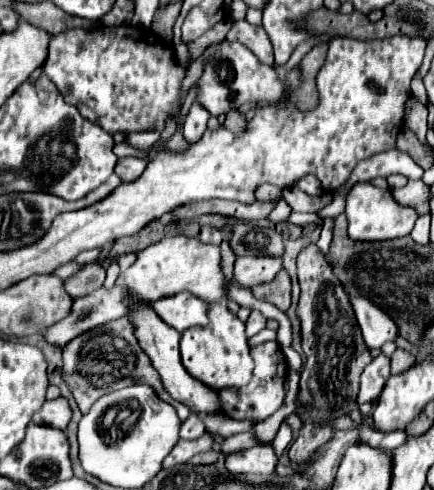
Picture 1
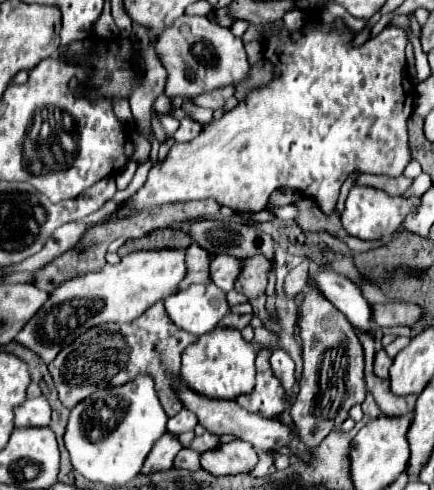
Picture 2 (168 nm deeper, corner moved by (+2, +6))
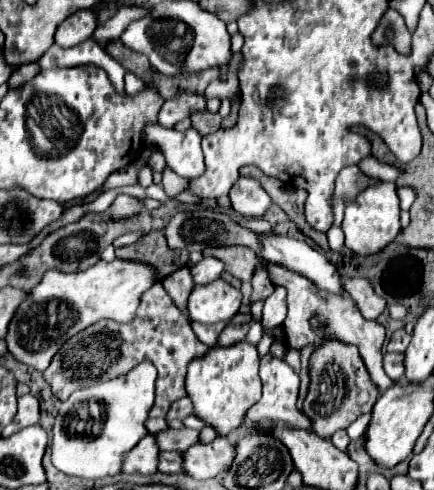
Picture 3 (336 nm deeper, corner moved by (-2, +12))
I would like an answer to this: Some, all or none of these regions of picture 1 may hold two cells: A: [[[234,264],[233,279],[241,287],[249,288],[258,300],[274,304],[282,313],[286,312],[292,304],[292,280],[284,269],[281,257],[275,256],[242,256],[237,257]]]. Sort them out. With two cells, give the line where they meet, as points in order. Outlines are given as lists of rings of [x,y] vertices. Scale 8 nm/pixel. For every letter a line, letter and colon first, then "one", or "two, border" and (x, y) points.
A: two, border (283, 269), (271, 280), (258, 283), (250, 288)

